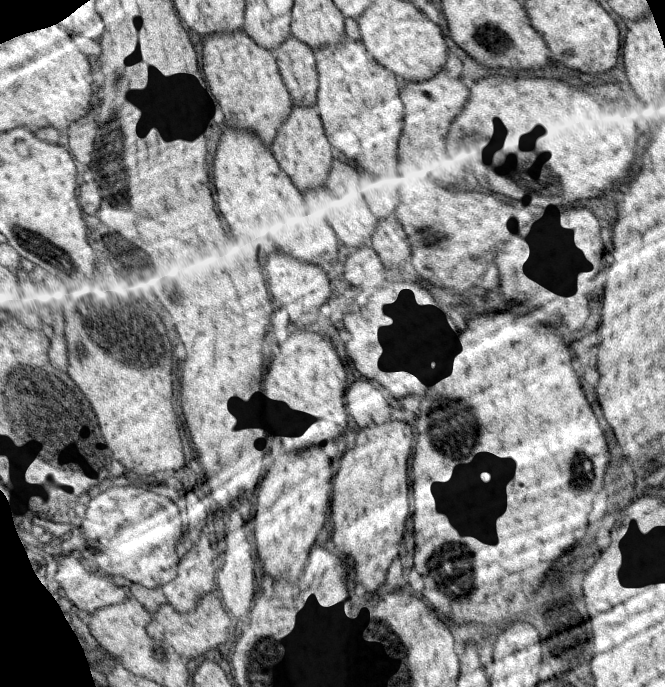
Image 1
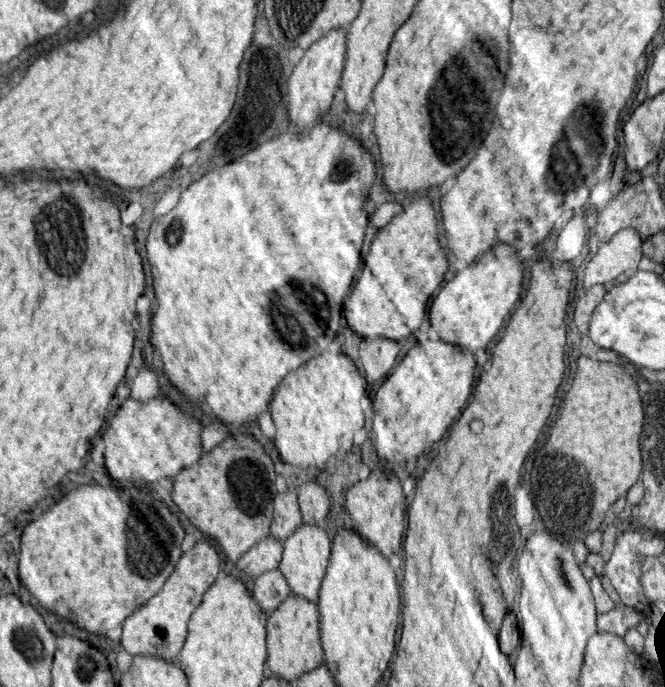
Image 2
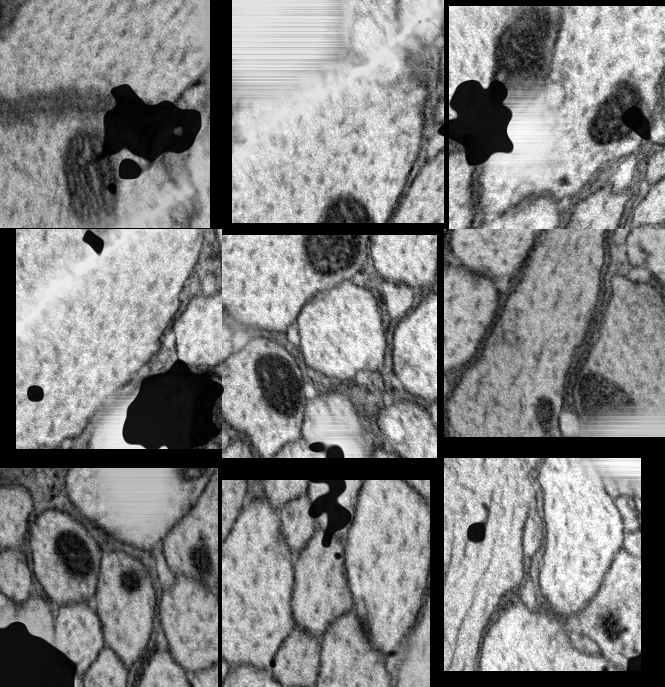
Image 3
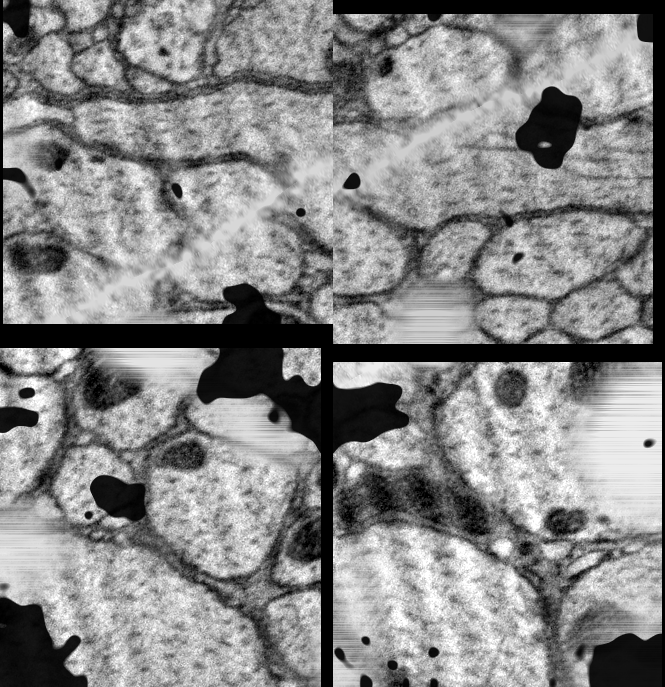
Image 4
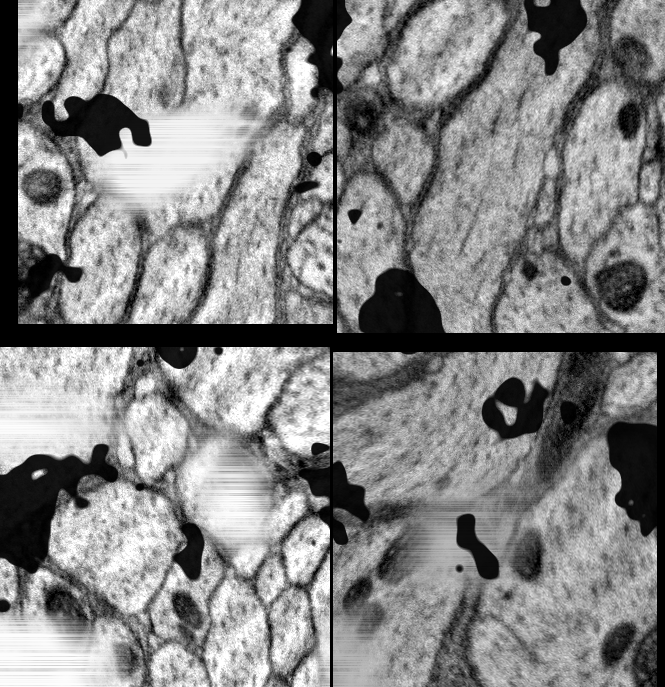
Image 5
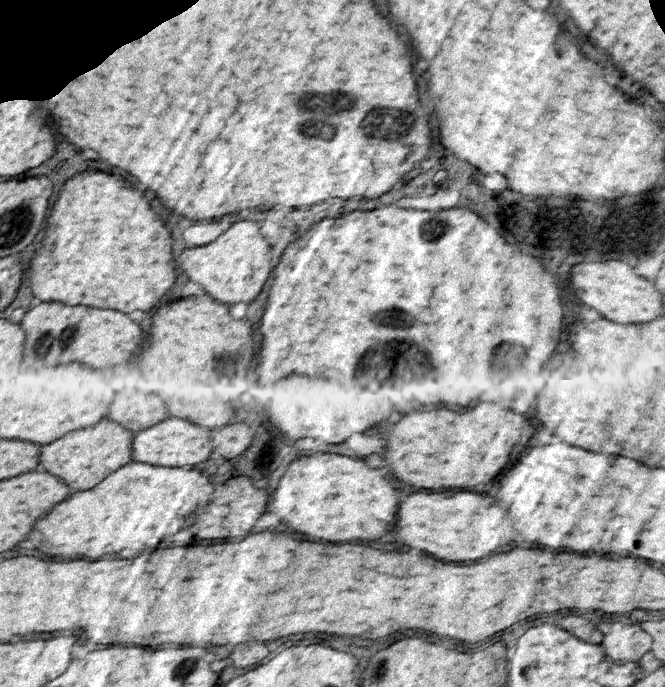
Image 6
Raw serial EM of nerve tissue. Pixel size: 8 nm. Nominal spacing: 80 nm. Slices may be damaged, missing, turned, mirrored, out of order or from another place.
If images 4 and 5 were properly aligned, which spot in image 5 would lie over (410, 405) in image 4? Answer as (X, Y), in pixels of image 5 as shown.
(58, 95)

